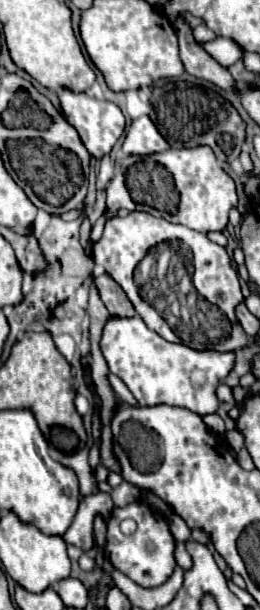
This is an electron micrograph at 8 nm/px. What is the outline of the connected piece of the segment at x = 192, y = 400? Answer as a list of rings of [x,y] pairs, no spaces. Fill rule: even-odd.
[[[112,316],[104,326],[100,348],[108,362],[108,370],[128,386],[138,404],[180,406],[200,416],[218,410],[220,402],[216,398],[216,388],[236,364],[236,352],[194,350],[186,344],[162,340],[162,336],[150,330],[140,316]]]

